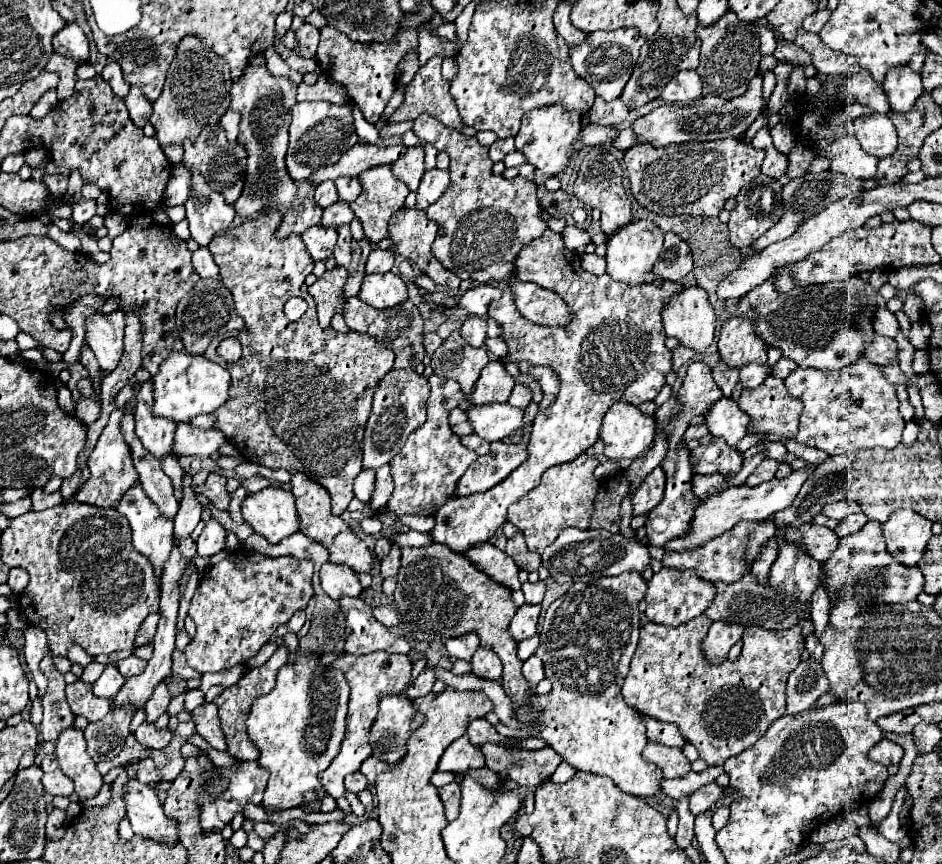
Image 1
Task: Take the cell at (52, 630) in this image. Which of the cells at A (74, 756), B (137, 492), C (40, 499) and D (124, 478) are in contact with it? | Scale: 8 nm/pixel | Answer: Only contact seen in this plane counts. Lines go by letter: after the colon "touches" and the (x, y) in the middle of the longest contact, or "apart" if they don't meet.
A: apart
B: touches (132, 543)
C: touches (47, 508)
D: touches (92, 504)

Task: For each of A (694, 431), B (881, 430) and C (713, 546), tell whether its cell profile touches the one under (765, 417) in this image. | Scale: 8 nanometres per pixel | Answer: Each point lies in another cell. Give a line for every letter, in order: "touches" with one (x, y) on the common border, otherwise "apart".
A: apart
B: touches (801, 406)
C: apart

